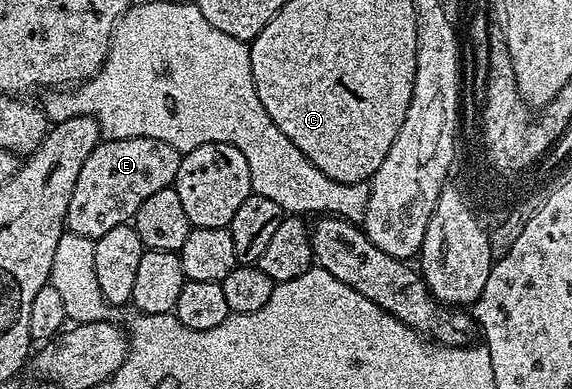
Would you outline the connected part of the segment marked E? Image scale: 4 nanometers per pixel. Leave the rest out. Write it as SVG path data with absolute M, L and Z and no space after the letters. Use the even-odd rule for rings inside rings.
M148 137L103 138L88 153L88 161L80 168L80 177L76 177L76 189L72 189L72 201L68 201L65 230L96 240L104 237L108 229L130 223L152 193L160 193L160 189L173 184L182 156L183 152L172 149L172 145Z

